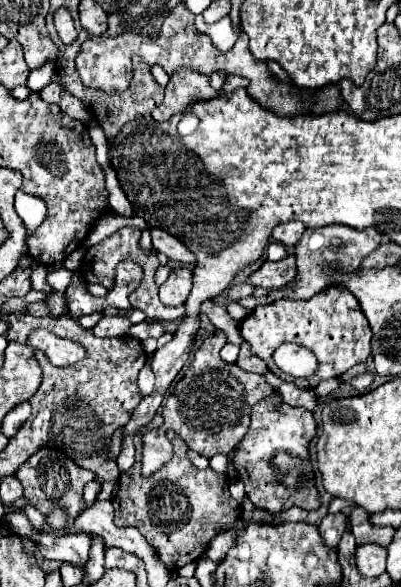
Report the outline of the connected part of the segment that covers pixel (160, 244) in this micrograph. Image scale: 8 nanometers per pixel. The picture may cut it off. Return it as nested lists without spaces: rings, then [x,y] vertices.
[[[151,228],[151,242],[155,250],[163,248],[163,254],[169,256],[169,260],[173,262],[181,262],[181,264],[195,264],[195,254],[175,236],[171,236],[169,232],[161,230],[161,236],[157,236],[159,240],[155,240],[155,228]]]

